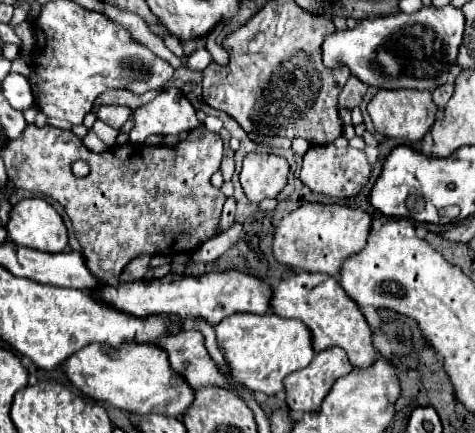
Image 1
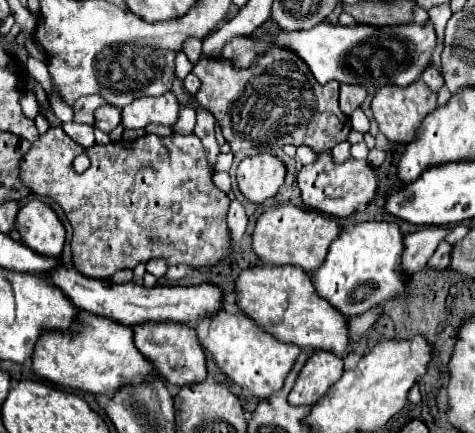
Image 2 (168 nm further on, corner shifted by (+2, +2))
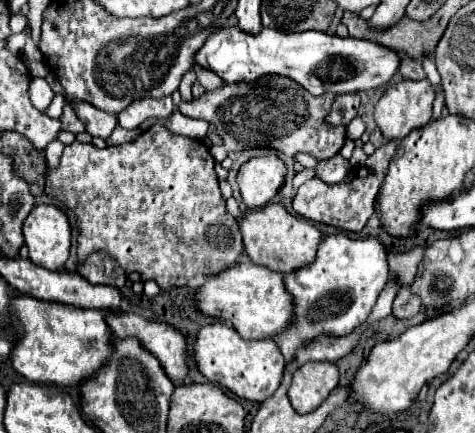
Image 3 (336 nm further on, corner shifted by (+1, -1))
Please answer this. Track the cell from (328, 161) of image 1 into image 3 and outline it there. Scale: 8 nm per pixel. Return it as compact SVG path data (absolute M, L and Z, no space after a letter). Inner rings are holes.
M365 166L349 172L347 178L339 184L327 184L315 176L297 190L297 196L293 198L293 210L299 216L313 220L313 222L323 222L323 224L329 224L347 232L361 232L367 218L373 214L373 202L379 194L379 188L381 188L379 178L375 176L375 172L367 170Z

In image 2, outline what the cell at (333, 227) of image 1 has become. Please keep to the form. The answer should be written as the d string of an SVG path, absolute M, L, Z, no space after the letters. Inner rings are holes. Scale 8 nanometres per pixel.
M276 205L266 207L258 217L256 227L252 231L252 249L262 263L272 265L296 265L306 273L312 273L326 259L330 243L340 233L336 221L322 217L316 211L300 209L296 205Z

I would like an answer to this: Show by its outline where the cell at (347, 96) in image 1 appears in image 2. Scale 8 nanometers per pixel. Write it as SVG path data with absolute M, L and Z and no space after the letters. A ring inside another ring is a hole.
M340 85L340 111L350 115L366 99L366 89L360 85Z

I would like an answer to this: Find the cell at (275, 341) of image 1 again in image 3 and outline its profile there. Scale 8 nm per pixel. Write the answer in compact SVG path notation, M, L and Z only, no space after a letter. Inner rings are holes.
M215 320L213 324L207 324L199 330L197 342L195 342L195 356L197 356L201 374L209 382L215 382L231 390L235 396L251 402L263 402L269 396L273 396L285 372L285 356L277 348L277 342L243 340L237 334L237 330L225 324L223 320Z

